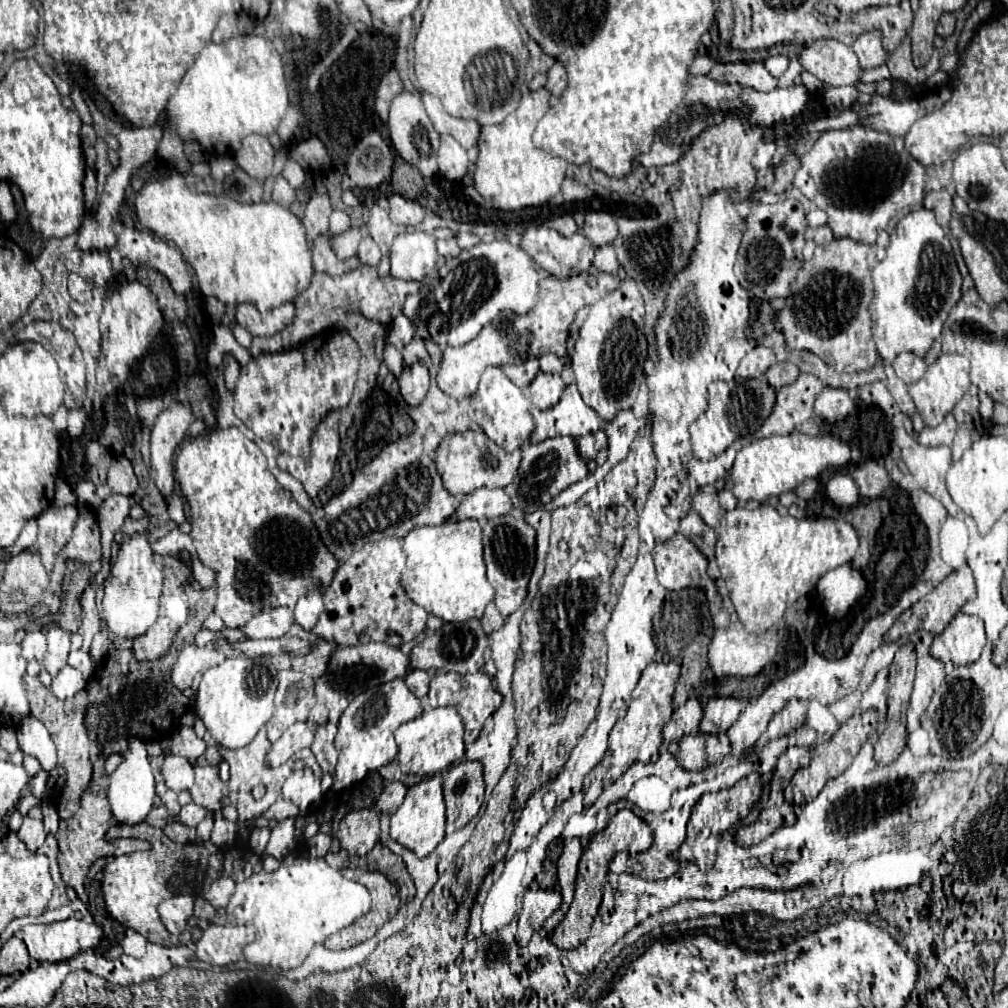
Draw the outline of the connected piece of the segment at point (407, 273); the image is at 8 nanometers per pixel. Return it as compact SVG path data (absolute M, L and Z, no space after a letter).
M410 230L394 238L390 250L390 276L400 280L422 280L436 266L436 238Z

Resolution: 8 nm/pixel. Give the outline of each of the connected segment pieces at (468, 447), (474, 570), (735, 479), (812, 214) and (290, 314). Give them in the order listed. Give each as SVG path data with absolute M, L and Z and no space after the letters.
M466 430L466 432L454 432L444 436L434 452L434 462L444 488L452 496L462 496L478 488L508 486L520 464L520 450L506 452L498 444L494 444L482 430Z
M460 520L414 528L402 542L408 556L406 570L402 572L402 586L412 602L446 622L482 618L486 604L494 600L494 588L486 580L480 522Z
M792 432L788 436L768 436L738 450L728 472L726 486L742 502L764 502L770 496L780 496L782 492L796 490L796 486L806 478L816 478L824 468L844 466L848 460L851 460L850 446L840 438L806 436L800 432Z
M814 208L814 210L810 210L808 214L806 214L806 220L808 220L808 226L812 226L812 228L816 228L816 226L822 226L822 224L826 224L826 212L824 210L820 210L820 208Z
M286 302L280 308L274 308L261 314L252 304L236 306L236 322L244 326L252 336L270 336L284 330L294 320L294 304Z

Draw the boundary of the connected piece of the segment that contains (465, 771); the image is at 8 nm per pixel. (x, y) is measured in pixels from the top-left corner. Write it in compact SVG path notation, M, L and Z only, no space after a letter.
M458 762L442 778L446 820L454 828L466 826L484 802L484 778L480 762Z

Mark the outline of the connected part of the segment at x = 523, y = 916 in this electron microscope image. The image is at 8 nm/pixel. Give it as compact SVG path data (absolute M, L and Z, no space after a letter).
M528 890L524 894L522 910L518 914L518 930L536 932L548 916L552 916L562 904L562 894L558 890Z

